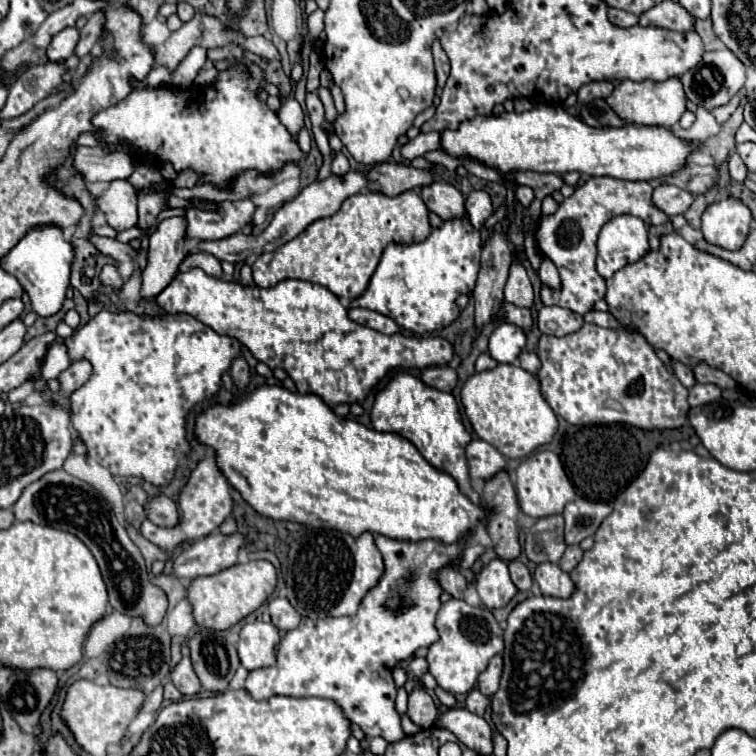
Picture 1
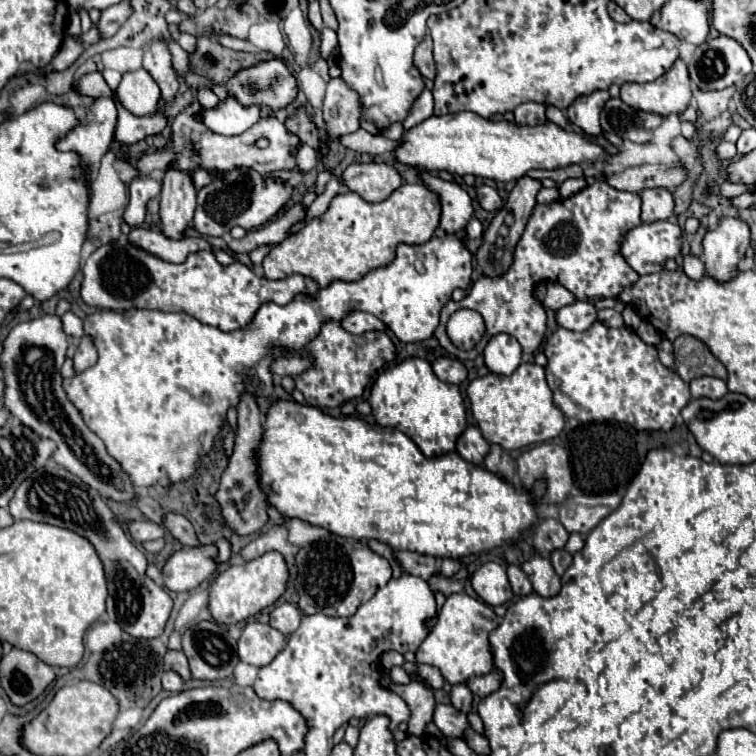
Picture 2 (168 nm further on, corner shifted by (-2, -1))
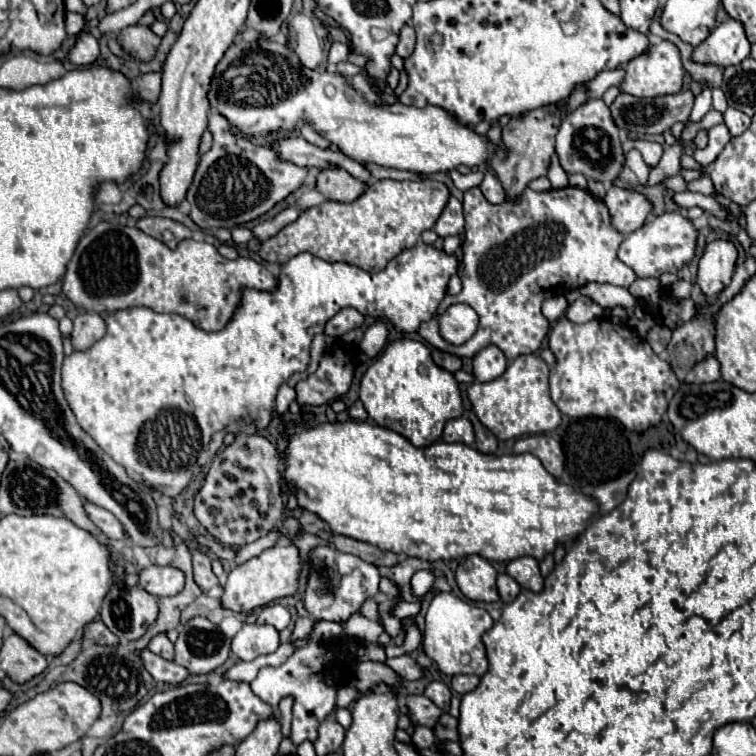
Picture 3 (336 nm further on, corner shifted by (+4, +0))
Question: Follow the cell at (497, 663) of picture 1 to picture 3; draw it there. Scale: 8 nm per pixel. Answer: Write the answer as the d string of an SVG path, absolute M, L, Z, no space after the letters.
M453 676L453 680L451 680L451 688L459 694L471 692L473 688L477 688L477 684L479 684L477 676Z

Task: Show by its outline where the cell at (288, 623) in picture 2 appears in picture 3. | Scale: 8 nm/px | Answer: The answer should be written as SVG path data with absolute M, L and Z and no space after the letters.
M269 604L269 606L265 606L265 608L259 612L259 616L257 616L257 624L271 624L271 626L275 626L277 630L287 628L289 622L291 622L291 614L289 614L289 610L287 610L285 606L281 606L281 604Z

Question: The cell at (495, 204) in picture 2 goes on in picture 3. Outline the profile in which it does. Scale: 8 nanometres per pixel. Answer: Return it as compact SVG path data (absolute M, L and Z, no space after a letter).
M485 172L485 178L483 178L483 182L481 182L479 188L481 188L481 192L485 194L485 198L487 198L491 204L501 204L501 202L505 202L505 198L507 198L501 182L497 180L497 176L495 176L493 172Z

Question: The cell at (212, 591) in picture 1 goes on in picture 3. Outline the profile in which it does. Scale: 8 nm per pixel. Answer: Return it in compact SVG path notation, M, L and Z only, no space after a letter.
M277 542L275 546L263 550L259 556L251 558L243 566L237 566L229 572L227 582L223 586L221 604L233 612L251 612L277 598L293 596L299 590L299 572L301 556L297 546L293 546L291 542Z

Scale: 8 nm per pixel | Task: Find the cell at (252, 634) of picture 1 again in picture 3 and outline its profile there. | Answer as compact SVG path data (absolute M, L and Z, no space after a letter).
M243 624L231 644L231 652L241 660L253 660L279 648L279 632L269 624Z

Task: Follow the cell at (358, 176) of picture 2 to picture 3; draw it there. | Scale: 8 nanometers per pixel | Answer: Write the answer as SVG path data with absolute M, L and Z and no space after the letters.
M327 168L317 176L317 190L325 196L325 200L333 202L353 202L365 190L365 184L353 180L349 172L343 168Z

